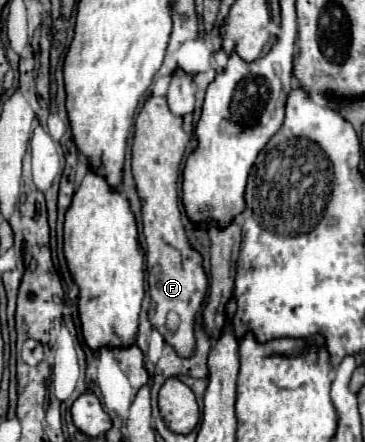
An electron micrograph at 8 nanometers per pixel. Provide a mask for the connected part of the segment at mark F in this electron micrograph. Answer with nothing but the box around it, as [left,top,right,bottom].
[132,95,208,355]

